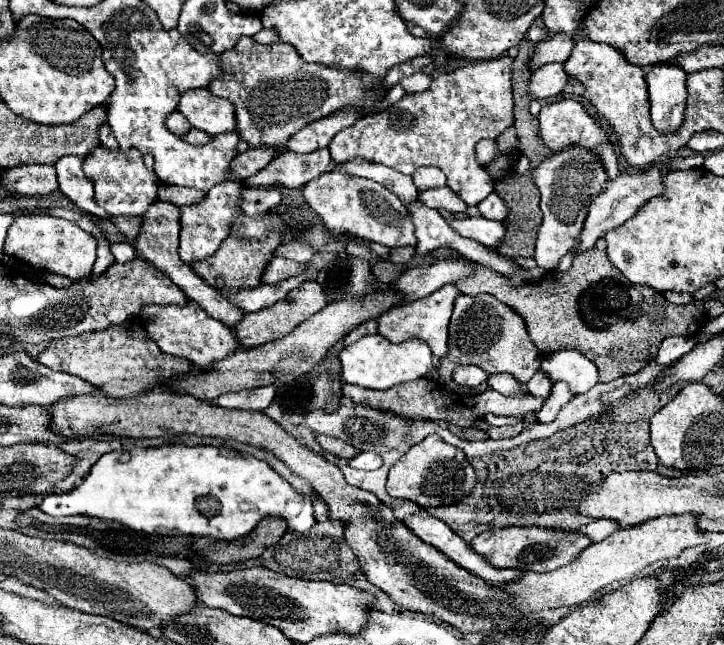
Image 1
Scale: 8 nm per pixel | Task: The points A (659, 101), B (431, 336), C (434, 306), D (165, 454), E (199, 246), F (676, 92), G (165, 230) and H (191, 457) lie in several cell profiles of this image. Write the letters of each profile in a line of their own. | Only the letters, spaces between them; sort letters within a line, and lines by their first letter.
A F
B C
D H
E
G

